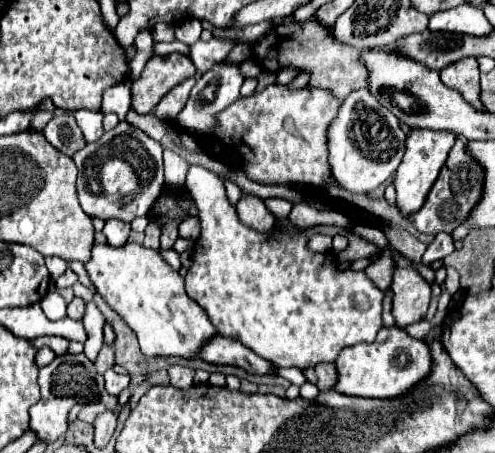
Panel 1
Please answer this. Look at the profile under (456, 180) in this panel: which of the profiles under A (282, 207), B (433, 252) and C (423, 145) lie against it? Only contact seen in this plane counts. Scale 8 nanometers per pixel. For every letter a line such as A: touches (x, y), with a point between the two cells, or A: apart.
A: apart
B: touches (443, 231)
C: touches (435, 180)

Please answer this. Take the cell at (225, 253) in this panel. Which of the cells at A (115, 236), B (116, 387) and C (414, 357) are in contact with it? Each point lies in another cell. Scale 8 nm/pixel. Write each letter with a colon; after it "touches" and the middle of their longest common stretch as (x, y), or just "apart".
A: apart
B: apart
C: touches (358, 342)

